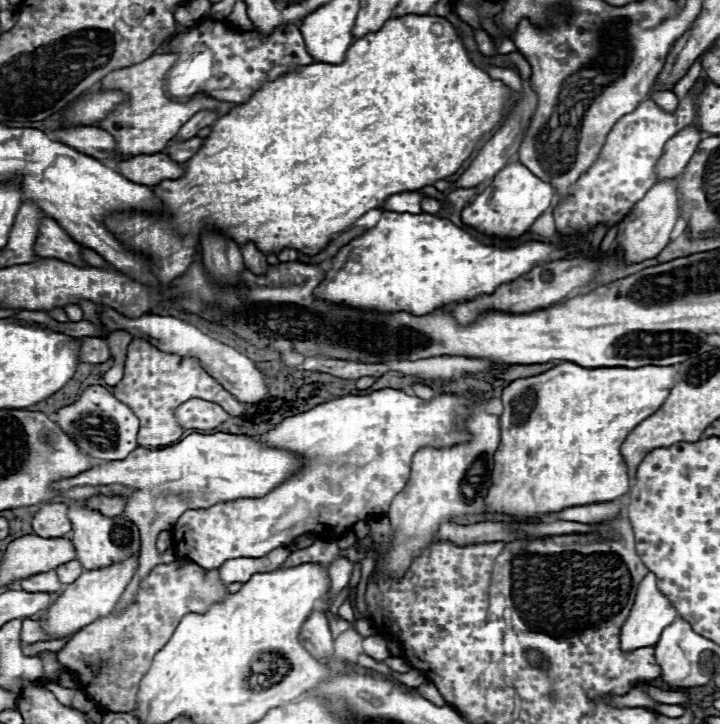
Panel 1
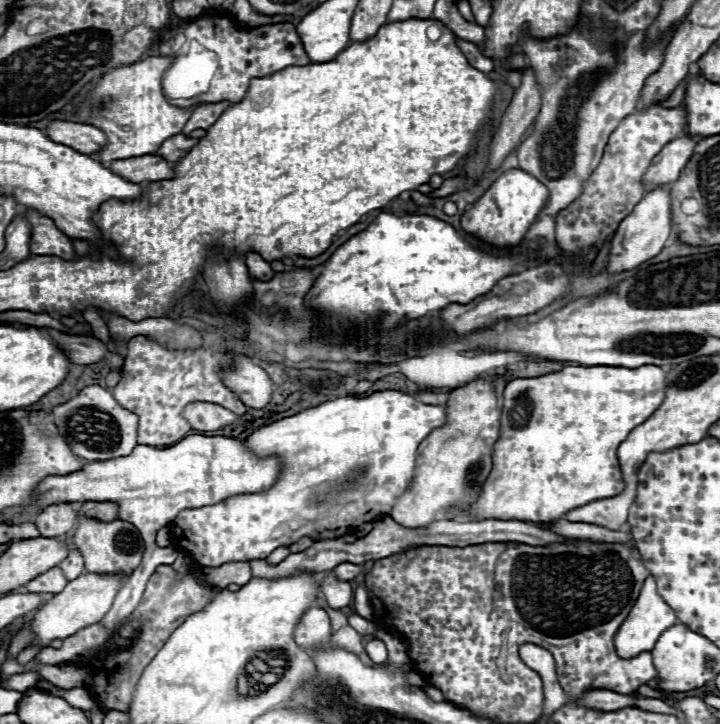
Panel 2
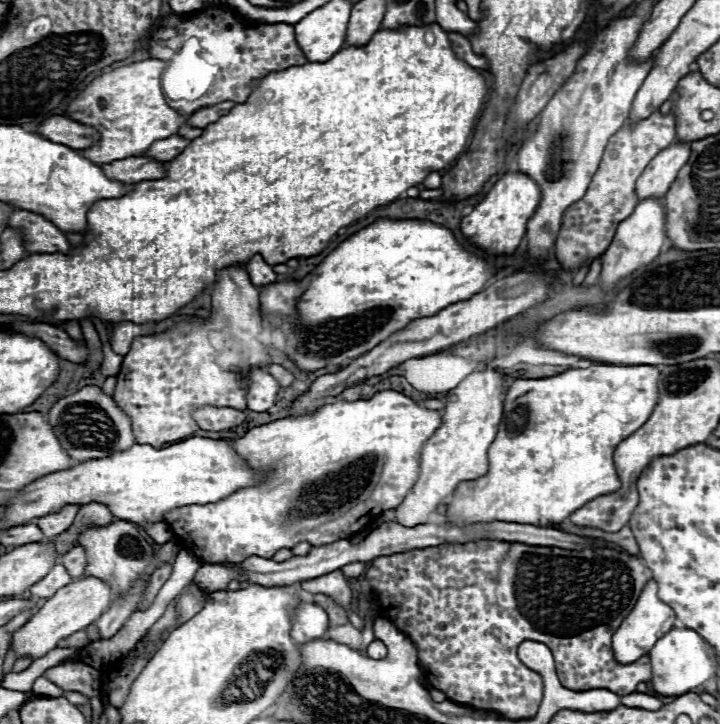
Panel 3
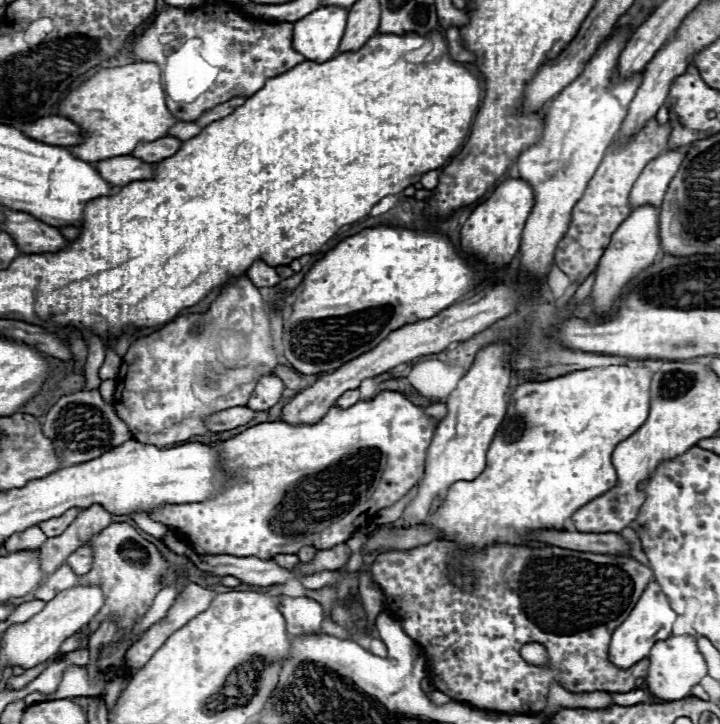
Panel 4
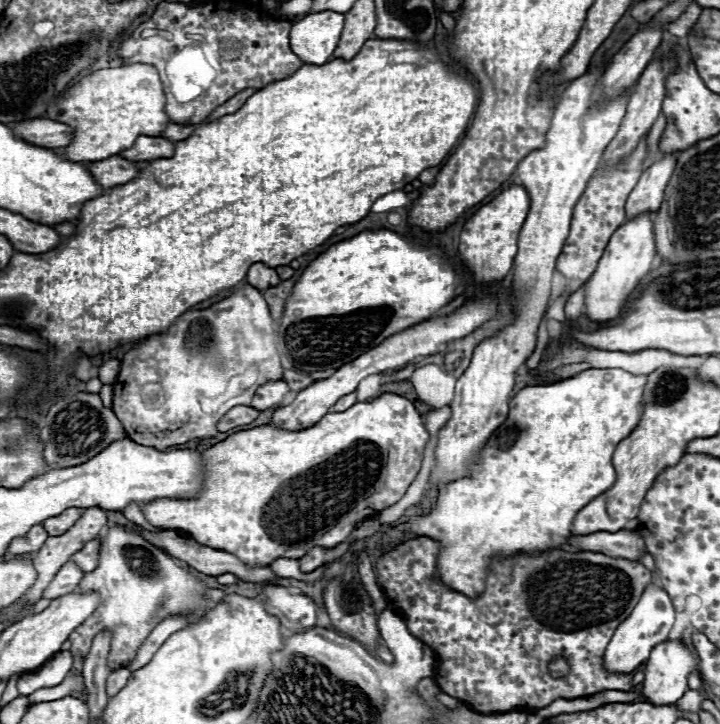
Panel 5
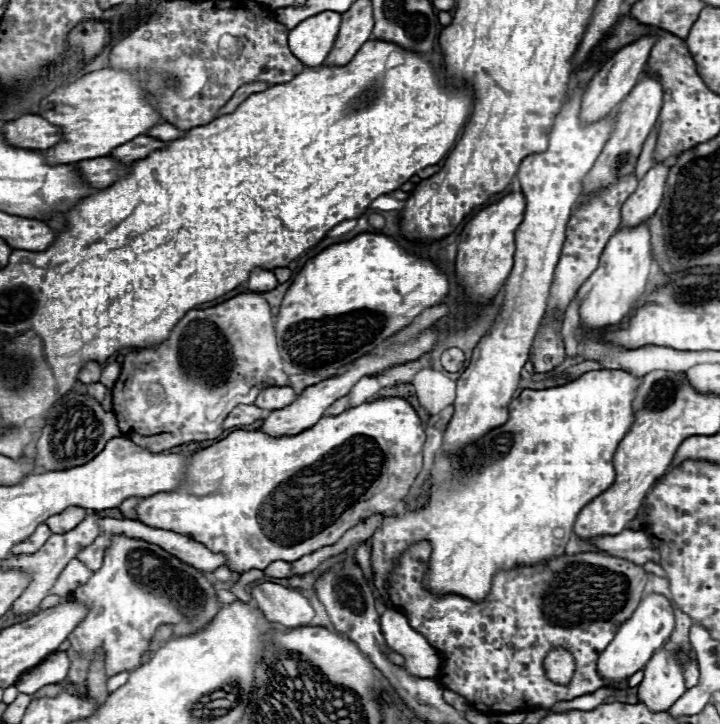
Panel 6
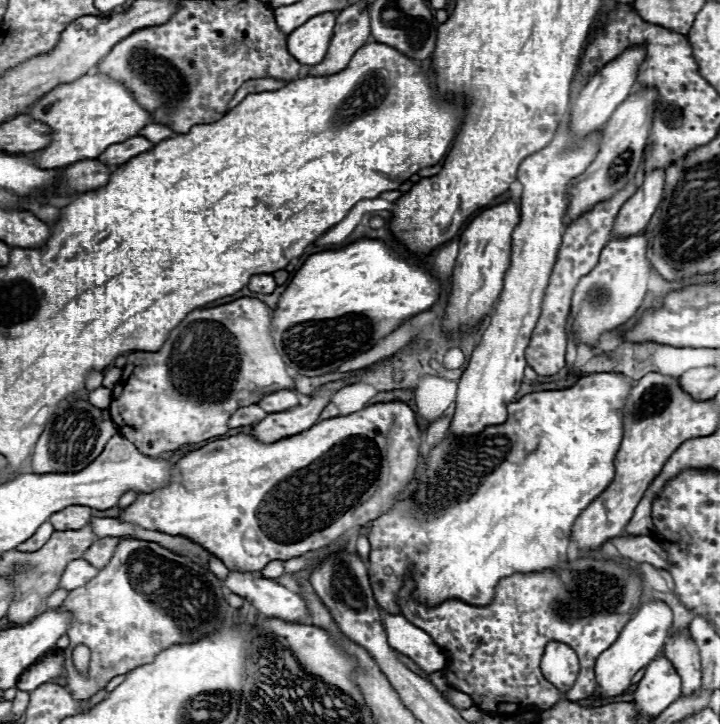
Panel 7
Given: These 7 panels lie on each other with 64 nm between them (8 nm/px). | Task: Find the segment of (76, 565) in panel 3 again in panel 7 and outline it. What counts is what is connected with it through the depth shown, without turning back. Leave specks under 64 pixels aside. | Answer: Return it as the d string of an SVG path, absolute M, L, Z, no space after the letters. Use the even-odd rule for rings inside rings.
M98 538L84 554L82 558L86 562L90 562L94 568L104 568L106 562L110 560L110 556L114 554L114 548L118 544L118 538Z

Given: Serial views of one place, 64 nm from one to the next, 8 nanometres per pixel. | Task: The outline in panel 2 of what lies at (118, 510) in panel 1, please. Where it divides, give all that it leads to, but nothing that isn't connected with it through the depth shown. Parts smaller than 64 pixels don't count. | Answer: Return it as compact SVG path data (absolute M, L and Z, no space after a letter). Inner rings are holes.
M86 502L80 508L82 516L90 516L90 518L98 518L98 520L116 520L118 518L118 504L116 502Z

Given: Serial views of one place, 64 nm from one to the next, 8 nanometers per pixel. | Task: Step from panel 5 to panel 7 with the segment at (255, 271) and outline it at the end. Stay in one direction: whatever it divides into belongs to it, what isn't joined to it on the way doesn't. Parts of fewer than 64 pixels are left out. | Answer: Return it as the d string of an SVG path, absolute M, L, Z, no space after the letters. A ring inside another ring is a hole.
M254 274L248 282L248 288L258 294L272 294L276 288L276 282L274 282L272 274Z

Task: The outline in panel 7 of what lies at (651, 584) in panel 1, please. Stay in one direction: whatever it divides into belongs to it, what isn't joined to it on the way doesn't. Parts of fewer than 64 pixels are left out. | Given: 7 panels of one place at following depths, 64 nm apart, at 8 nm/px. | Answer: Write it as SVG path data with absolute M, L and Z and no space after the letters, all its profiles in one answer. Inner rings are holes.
M662 600L644 602L638 608L638 612L634 614L634 618L622 628L616 642L598 656L598 660L596 660L596 680L598 680L596 698L620 696L632 684L632 676L638 670L642 670L646 664L650 664L650 660L654 660L662 652L662 646L666 644L670 628L672 628L672 610L668 608L668 604Z

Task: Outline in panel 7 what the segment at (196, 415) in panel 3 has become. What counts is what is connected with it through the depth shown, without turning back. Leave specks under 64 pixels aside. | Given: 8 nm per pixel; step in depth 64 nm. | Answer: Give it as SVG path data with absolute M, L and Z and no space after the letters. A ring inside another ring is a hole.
M258 404L244 406L244 408L238 408L238 410L234 412L234 416L230 416L228 426L230 426L230 428L250 426L250 424L254 424L254 422L260 422L264 416L266 416L266 412L264 412L262 408L258 408Z

